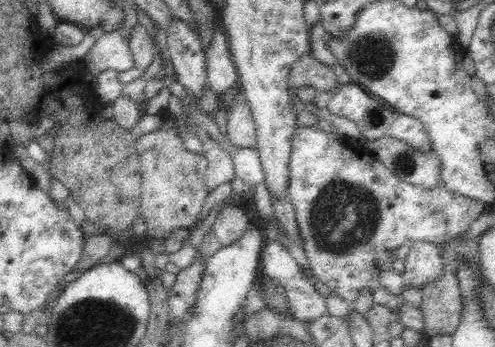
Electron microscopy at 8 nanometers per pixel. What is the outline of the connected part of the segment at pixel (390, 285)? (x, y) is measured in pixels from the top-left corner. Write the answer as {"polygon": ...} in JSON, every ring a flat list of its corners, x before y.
{"polygon":[[416,241,411,243,410,251,405,253,405,271,396,276,384,273,380,277,381,287,400,296,405,285,411,285,420,291,428,280,440,278,444,275,444,260,441,255,441,245,430,241]]}

